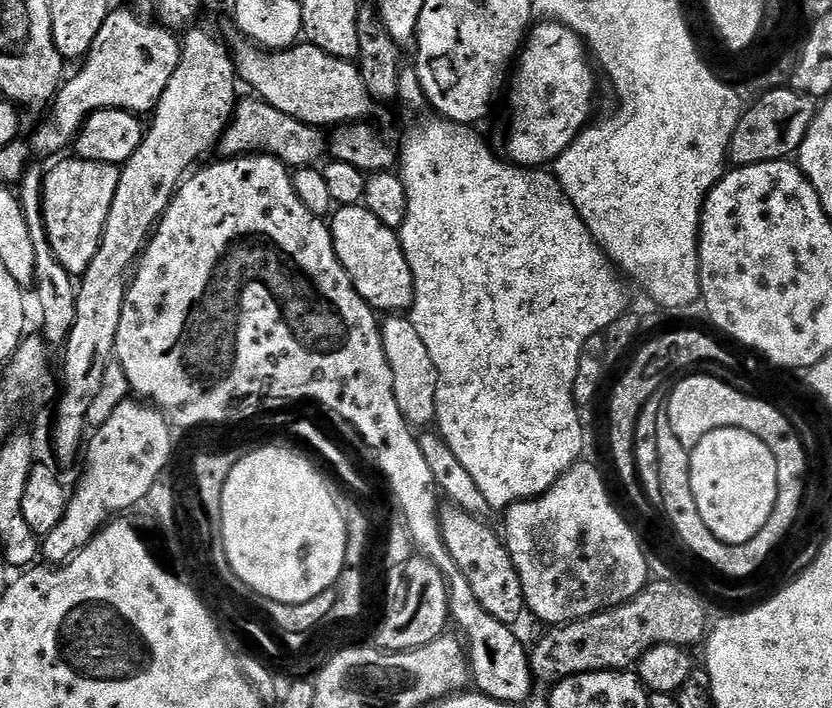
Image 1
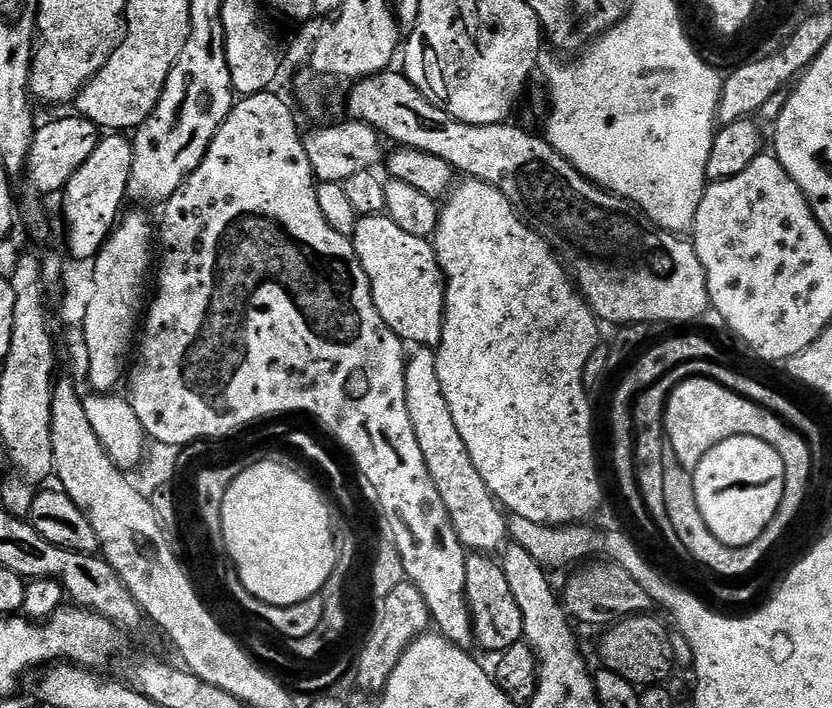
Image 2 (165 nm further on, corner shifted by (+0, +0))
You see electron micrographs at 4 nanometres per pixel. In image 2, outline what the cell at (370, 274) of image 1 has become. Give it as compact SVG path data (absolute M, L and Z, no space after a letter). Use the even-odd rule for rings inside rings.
M387 214L359 217L350 239L358 254L358 262L362 262L362 270L366 270L366 278L370 278L370 294L378 314L382 314L382 322L386 322L386 326L390 326L390 330L409 345L439 345L444 314L444 271L440 268L431 243L423 236L406 234L406 230L394 226Z

